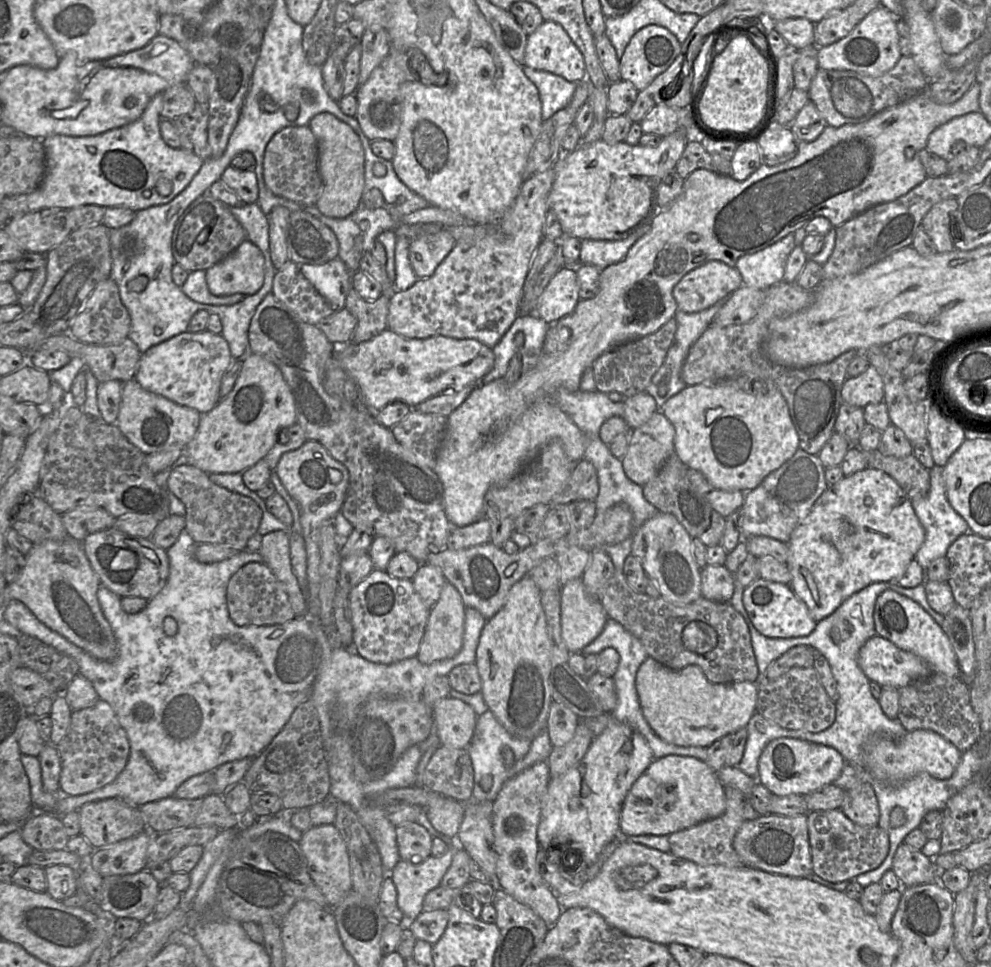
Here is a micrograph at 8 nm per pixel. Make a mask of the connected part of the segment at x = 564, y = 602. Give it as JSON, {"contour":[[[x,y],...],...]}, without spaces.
{"contour":[[[581,578],[561,586],[561,635],[571,653],[580,653],[597,638],[607,620],[601,601],[588,593]]]}

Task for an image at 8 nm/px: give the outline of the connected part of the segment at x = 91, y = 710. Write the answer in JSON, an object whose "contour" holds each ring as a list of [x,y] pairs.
{"contour":[[[104,700],[91,707],[72,711],[68,731],[56,746],[61,759],[60,794],[81,795],[112,782],[124,769],[130,745],[114,710]]]}

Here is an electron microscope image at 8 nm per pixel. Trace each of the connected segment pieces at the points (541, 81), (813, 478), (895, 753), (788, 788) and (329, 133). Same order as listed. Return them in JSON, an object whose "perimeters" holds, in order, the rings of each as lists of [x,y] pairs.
{"perimeters":[[[[522,65],[522,70],[538,90],[543,121],[568,105],[575,92],[576,83],[550,72],[534,70],[526,65]]],[[[798,448],[789,460],[767,475],[756,488],[745,493],[742,505],[742,539],[767,536],[787,543],[792,531],[828,488],[824,474],[825,468],[818,455]]],[[[930,730],[908,732],[900,742],[877,741],[865,744],[865,765],[877,780],[897,786],[915,775],[926,772],[944,780],[955,772],[962,752],[950,741]]],[[[778,738],[763,750],[758,765],[757,782],[776,796],[807,795],[832,784],[840,775],[845,759],[834,748],[812,742]]],[[[332,113],[315,115],[309,126],[318,143],[318,168],[323,180],[323,190],[316,206],[326,217],[346,218],[358,208],[364,192],[365,156],[362,141],[351,126]]]]}

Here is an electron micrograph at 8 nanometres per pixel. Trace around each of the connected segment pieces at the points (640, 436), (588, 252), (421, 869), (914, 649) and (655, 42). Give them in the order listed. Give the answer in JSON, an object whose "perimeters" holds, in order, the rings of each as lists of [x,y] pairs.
{"perimeters":[[[[659,410],[642,426],[629,432],[629,445],[621,459],[626,476],[645,486],[674,453],[675,430]]],[[[640,227],[620,240],[581,240],[580,264],[593,265],[600,270],[622,260],[629,249],[644,235],[647,227]]],[[[456,836],[456,841],[452,845],[449,845],[449,848],[442,856],[434,857],[434,856],[430,855],[426,860],[424,860],[423,862],[418,863],[418,864],[413,864],[410,861],[405,861],[405,860],[401,859],[395,865],[395,867],[391,873],[391,878],[394,882],[394,885],[397,890],[398,907],[403,912],[403,914],[406,918],[406,921],[413,920],[423,911],[424,898],[429,891],[431,891],[432,889],[434,889],[440,885],[443,876],[445,875],[446,871],[448,870],[448,868],[451,865],[452,858],[453,858],[454,852],[456,850],[456,845],[458,845],[457,836]]],[[[887,589],[876,599],[873,618],[876,635],[889,640],[904,651],[915,654],[924,660],[934,673],[961,677],[961,670],[947,635],[915,601]]],[[[658,25],[645,26],[633,35],[619,60],[620,79],[630,81],[641,91],[670,67],[680,50],[680,42],[668,29]]]]}

